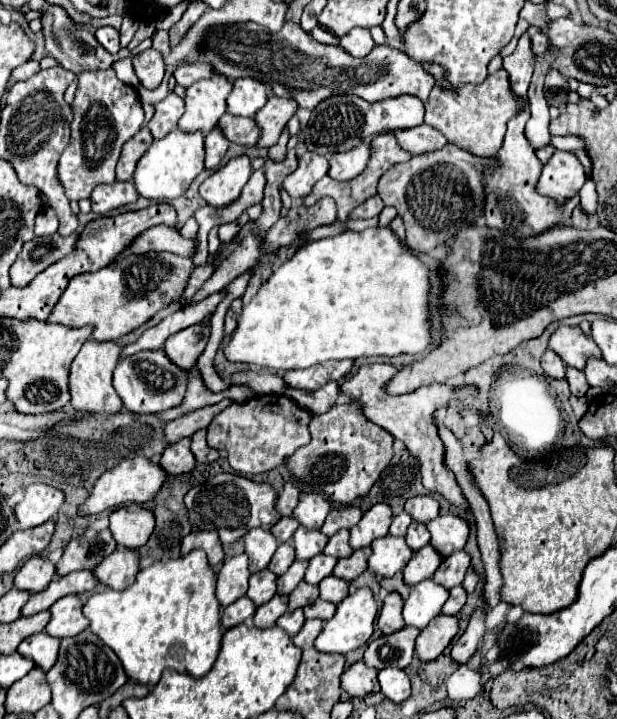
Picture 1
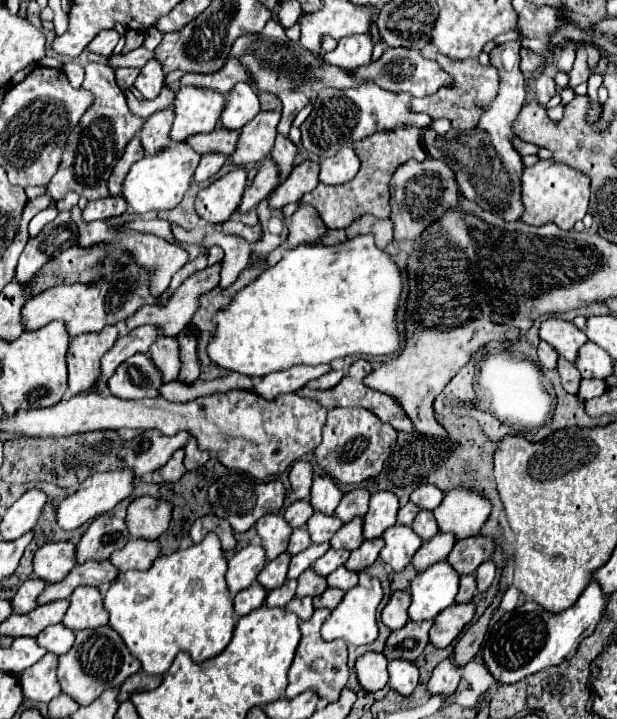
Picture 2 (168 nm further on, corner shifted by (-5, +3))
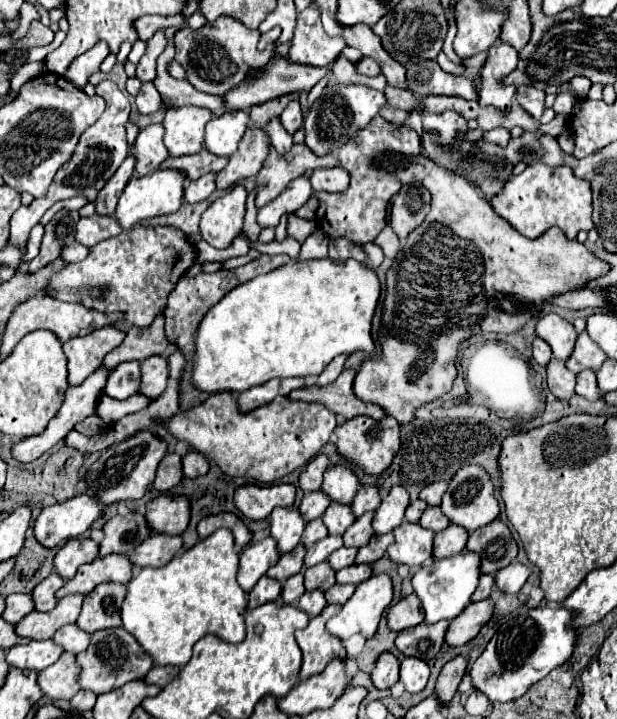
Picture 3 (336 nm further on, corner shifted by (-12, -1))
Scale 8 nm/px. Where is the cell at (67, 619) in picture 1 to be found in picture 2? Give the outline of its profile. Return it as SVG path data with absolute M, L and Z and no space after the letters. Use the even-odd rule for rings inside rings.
M77 587L71 595L71 605L63 617L63 625L71 631L95 629L107 625L109 615L103 609L103 597L97 587Z

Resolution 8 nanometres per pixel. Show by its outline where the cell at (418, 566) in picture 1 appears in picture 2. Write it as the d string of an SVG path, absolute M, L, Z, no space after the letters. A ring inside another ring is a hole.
M437 533L433 539L425 541L419 547L419 551L413 555L411 563L413 563L415 571L421 573L421 571L429 569L433 563L445 561L447 555L449 555L449 551L453 549L453 543L455 543L455 539L449 533Z

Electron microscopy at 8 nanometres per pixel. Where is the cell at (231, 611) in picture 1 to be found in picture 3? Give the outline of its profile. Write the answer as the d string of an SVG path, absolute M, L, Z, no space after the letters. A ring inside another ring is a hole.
M262 577L254 587L252 591L248 593L248 607L254 609L254 607L260 607L264 603L270 603L274 601L282 591L282 585L276 581L276 579L270 579L270 577Z

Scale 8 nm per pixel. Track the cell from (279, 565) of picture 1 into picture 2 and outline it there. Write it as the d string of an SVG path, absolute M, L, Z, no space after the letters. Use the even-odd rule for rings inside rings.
M293 529L291 533L291 541L289 541L289 555L297 555L301 553L303 549L307 549L311 545L311 539L309 539L309 533L305 529Z

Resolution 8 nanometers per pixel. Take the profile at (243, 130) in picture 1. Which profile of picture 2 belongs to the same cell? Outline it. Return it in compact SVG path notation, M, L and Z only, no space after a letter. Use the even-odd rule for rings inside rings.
M217 127L215 131L189 137L187 143L201 155L209 153L209 151L217 151L217 153L223 153L225 157L229 157L237 149L237 139L239 139L239 131Z

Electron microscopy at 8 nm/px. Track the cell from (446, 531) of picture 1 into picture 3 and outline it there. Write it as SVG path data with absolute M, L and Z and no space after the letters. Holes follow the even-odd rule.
M462 465L456 471L456 475L448 483L448 491L446 491L440 507L452 523L464 527L468 533L476 531L476 527L484 527L488 523L492 523L500 513L500 503L496 499L494 483L492 483L490 475L484 471L484 467L480 467L480 465Z

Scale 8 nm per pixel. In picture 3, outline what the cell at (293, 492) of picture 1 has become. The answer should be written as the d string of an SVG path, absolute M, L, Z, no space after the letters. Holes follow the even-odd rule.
M324 453L316 455L308 465L304 465L302 471L300 471L300 489L304 493L320 489L322 473L326 471L326 467L328 467L328 457Z

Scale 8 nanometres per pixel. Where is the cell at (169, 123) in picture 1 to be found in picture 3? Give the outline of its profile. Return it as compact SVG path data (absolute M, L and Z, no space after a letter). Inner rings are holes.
M148 125L142 129L136 137L136 143L132 145L132 155L136 157L134 177L144 177L148 173L154 173L160 163L168 157L168 151L164 151L164 129L158 125Z

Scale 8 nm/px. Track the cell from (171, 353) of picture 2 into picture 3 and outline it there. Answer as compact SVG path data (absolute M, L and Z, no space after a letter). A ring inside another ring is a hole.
M154 355L152 359L144 359L140 363L140 389L138 393L154 401L166 387L168 379L168 363L166 357Z

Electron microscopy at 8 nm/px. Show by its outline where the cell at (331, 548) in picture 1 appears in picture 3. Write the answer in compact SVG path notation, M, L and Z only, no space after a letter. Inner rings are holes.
M368 511L362 517L358 517L346 529L346 533L344 533L344 545L348 545L348 547L362 547L364 543L368 543L368 539L374 535L372 519L374 519L374 511Z

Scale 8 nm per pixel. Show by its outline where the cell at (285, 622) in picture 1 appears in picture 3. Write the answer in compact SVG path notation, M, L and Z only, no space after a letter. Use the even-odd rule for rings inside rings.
M306 591L300 599L298 599L298 607L302 611L306 611L310 617L320 615L320 611L326 607L326 599L322 591Z

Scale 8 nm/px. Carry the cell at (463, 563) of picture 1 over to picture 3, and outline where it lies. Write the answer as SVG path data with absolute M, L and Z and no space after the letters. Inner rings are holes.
M496 519L470 533L466 549L476 551L482 559L480 571L492 575L510 565L518 555L518 545L512 537L512 531L502 519Z

